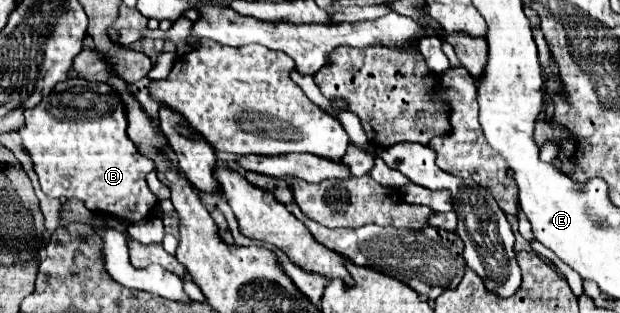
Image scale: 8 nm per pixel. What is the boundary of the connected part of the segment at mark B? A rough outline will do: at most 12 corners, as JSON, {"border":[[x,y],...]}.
{"border":[[61,82],[19,134],[47,196],[139,222],[153,162],[107,84]]}

